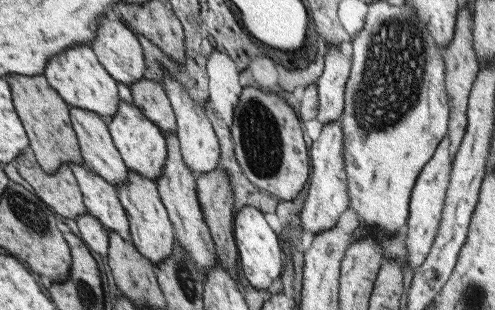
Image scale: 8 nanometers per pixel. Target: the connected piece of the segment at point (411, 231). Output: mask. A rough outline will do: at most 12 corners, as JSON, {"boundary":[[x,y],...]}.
{"boundary":[[448,135],[408,199],[406,260],[424,262],[439,231],[454,156]]}

